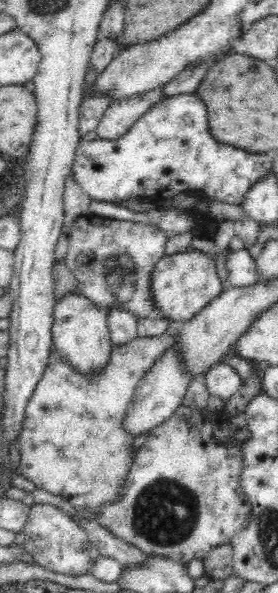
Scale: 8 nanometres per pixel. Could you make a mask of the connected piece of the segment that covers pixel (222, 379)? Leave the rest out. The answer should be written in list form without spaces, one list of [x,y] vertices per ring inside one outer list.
[[[225,362],[213,364],[204,373],[208,394],[224,401],[232,398],[243,386],[238,373]]]

